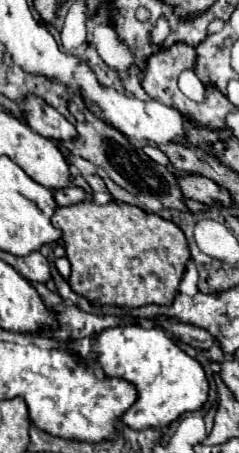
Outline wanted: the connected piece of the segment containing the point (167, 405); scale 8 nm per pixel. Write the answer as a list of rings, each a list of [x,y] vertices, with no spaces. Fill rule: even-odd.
[[[140,325],[114,327],[92,339],[94,351],[100,353],[98,365],[108,377],[120,377],[136,385],[138,401],[122,415],[122,423],[140,429],[164,429],[182,413],[200,411],[208,399],[208,379],[200,361],[182,351],[162,327],[144,329]]]

